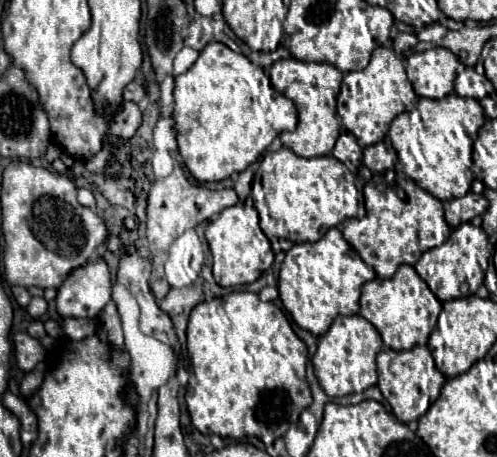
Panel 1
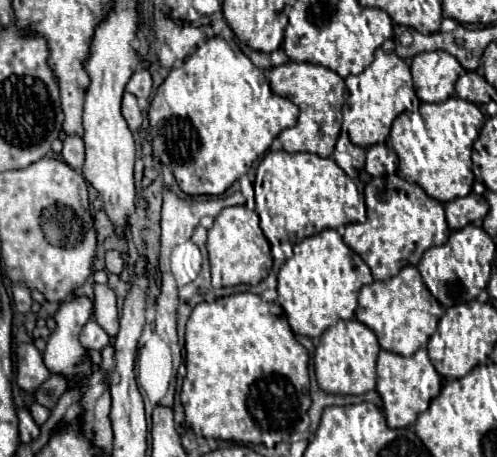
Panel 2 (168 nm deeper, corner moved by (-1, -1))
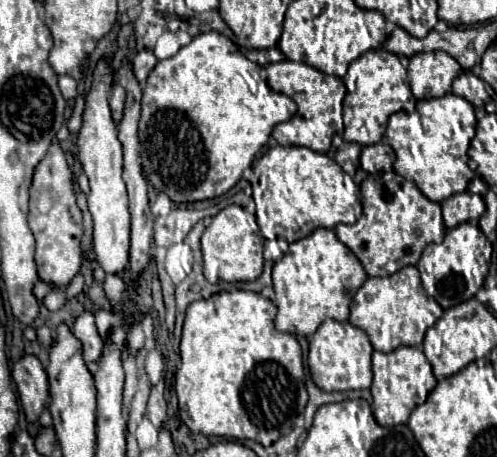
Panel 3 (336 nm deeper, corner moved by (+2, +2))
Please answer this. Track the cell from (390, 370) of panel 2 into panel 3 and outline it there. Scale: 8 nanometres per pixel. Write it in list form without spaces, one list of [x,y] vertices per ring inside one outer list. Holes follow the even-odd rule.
[[[399,346],[397,350],[385,354],[385,352],[373,352],[373,384],[371,384],[371,396],[373,396],[373,416],[381,426],[397,426],[405,424],[409,420],[411,410],[424,403],[434,389],[437,382],[432,372],[423,348],[421,346]]]

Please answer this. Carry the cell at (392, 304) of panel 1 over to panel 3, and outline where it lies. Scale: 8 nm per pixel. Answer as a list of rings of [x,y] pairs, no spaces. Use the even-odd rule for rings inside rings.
[[[405,266],[385,278],[367,278],[351,302],[349,322],[367,332],[373,350],[391,352],[399,346],[419,346],[427,328],[431,328],[443,314],[443,308],[423,290],[419,270]]]

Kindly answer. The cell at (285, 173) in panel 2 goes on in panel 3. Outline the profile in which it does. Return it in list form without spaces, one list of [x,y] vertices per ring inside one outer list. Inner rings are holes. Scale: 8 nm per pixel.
[[[277,144],[255,162],[253,172],[251,187],[256,221],[267,240],[284,237],[290,244],[305,238],[315,228],[335,228],[339,223],[355,224],[362,216],[359,187],[327,154],[313,152],[303,146]]]

